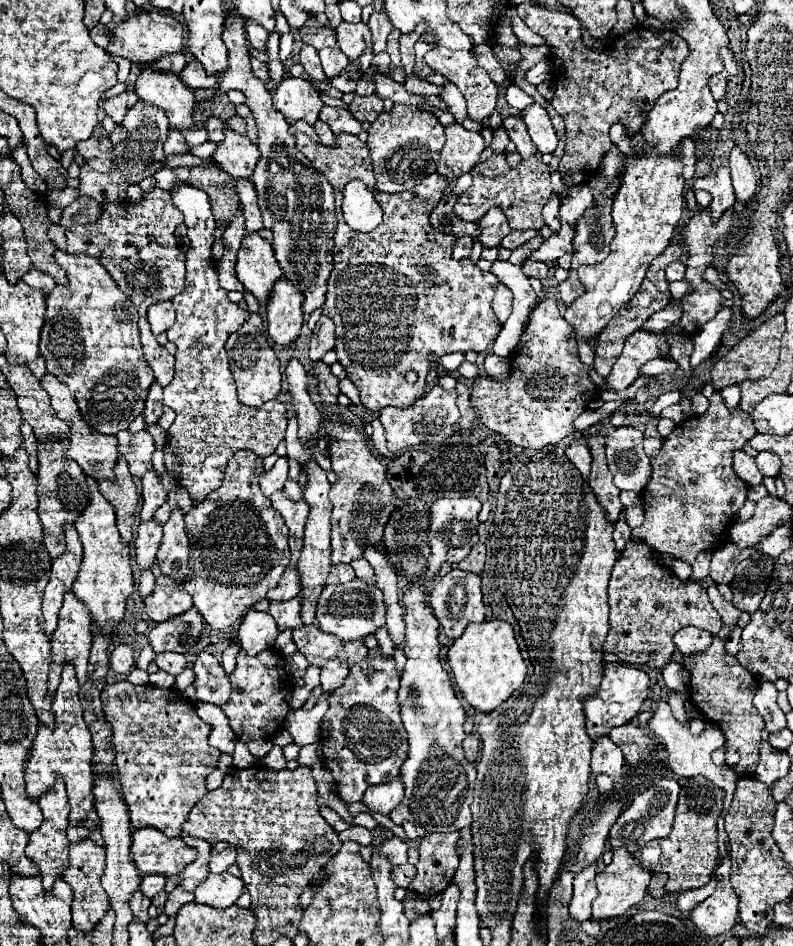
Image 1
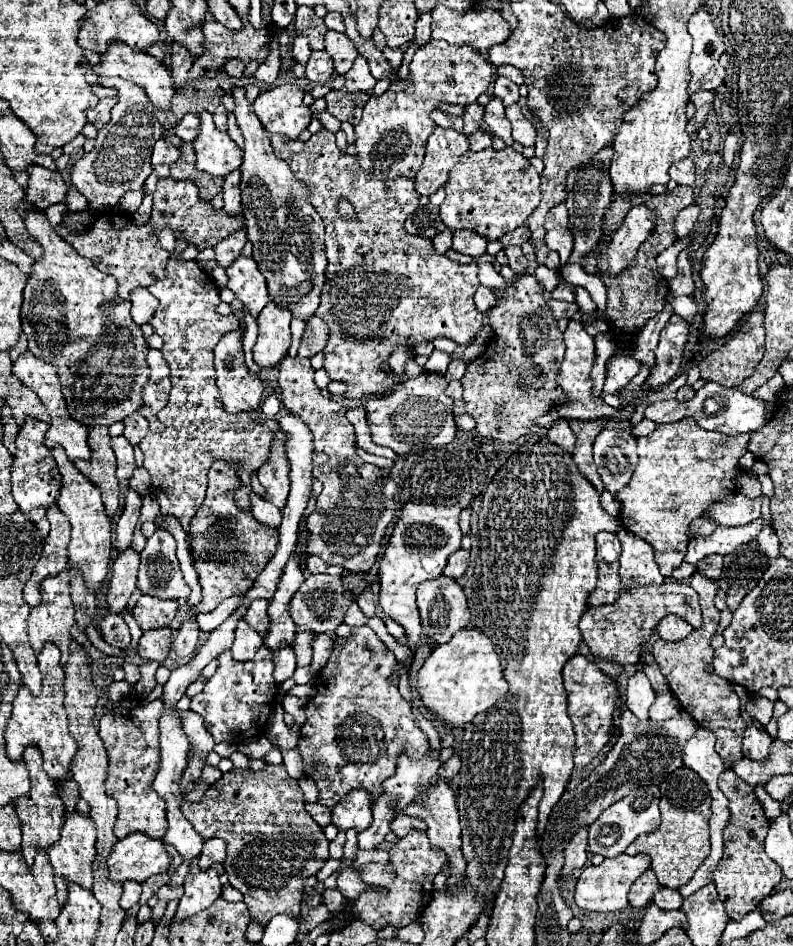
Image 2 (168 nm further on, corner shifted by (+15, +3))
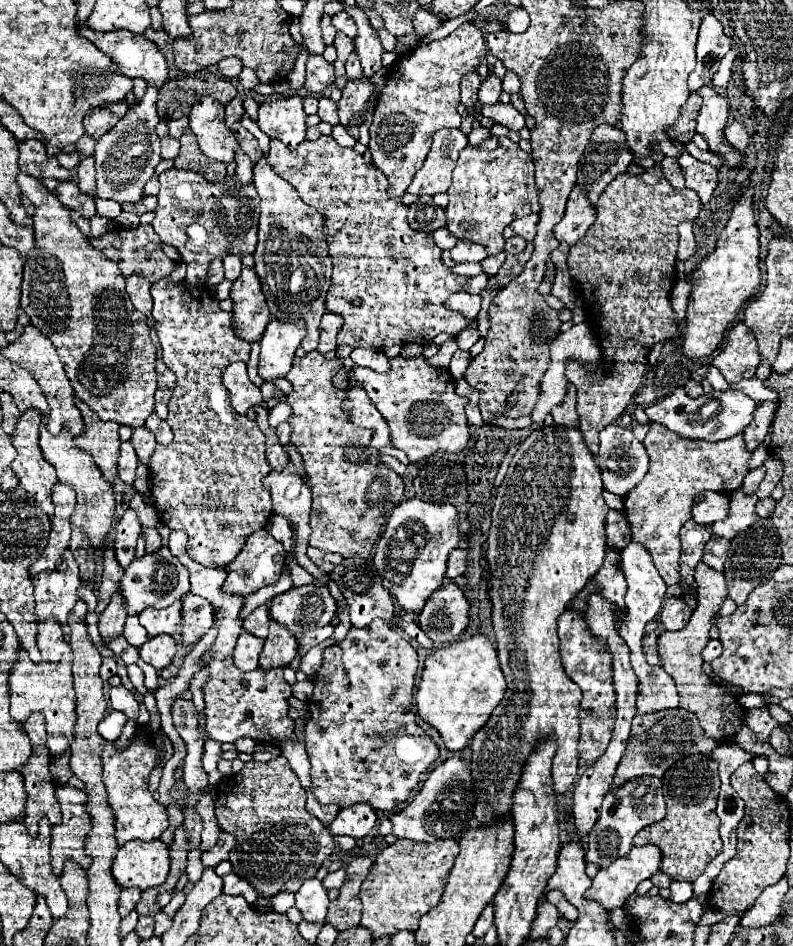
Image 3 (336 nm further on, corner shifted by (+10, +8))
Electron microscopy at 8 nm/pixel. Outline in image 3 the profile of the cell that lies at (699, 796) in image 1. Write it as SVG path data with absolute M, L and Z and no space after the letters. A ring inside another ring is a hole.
M706 754L686 756L680 766L676 764L662 776L662 790L668 806L666 818L638 832L634 844L656 844L662 850L662 872L674 880L694 882L704 872L704 866L722 850L722 840L718 836L720 820L716 814L720 790L718 764Z

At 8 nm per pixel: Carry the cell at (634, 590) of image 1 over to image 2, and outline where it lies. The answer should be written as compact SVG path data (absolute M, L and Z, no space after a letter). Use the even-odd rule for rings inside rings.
M665 581L663 585L643 585L643 587L629 587L629 589L621 587L619 599L615 603L589 607L579 621L579 629L581 629L583 641L587 643L589 651L595 657L603 661L613 661L623 667L637 665L641 661L643 643L651 639L657 623L665 615L671 615L671 613L679 615L695 629L703 625L701 609L697 603L697 593L687 583Z

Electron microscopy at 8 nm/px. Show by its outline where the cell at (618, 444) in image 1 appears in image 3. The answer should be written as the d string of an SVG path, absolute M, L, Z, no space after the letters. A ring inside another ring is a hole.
M610 424L600 432L600 452L598 452L596 460L602 470L604 488L616 496L622 496L622 498L632 488L636 488L648 472L648 454L644 450L644 444L632 436L630 428L624 428L618 424Z

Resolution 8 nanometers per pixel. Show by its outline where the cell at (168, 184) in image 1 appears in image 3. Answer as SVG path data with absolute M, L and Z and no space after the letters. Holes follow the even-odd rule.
M176 168L160 174L158 208L156 208L156 218L154 218L152 226L154 226L156 234L160 236L160 242L166 242L180 252L182 260L188 266L188 272L184 278L188 284L202 284L206 280L208 266L214 258L222 260L222 256L228 256L230 252L234 252L236 256L254 254L256 240L258 240L258 216L260 216L258 192L252 182L238 184L236 176L226 178L222 182L208 182L198 172L176 170Z

